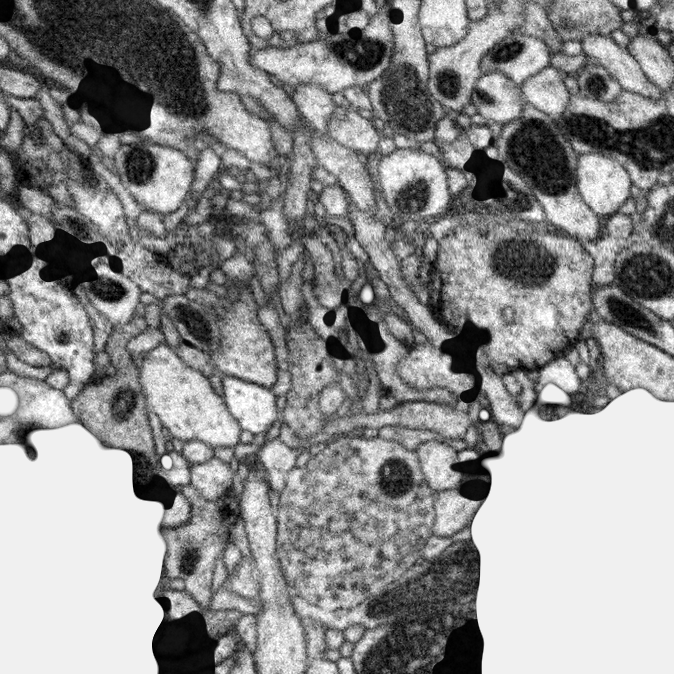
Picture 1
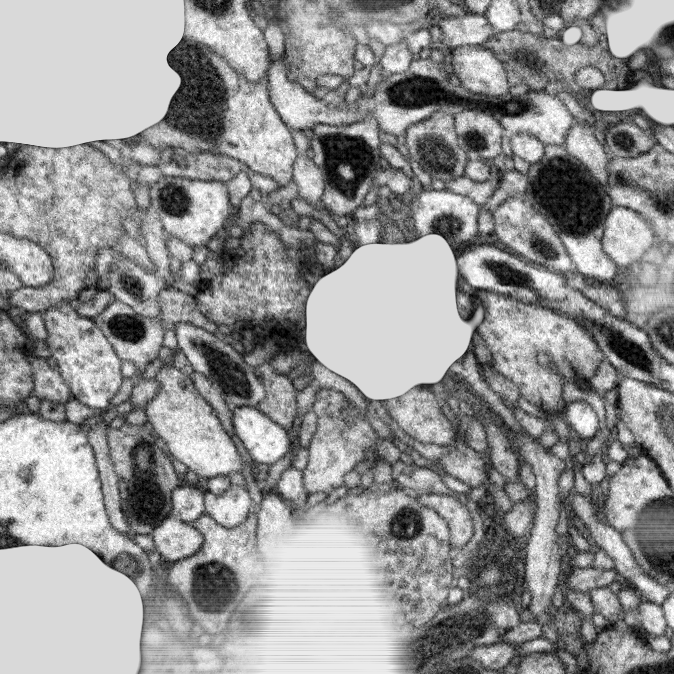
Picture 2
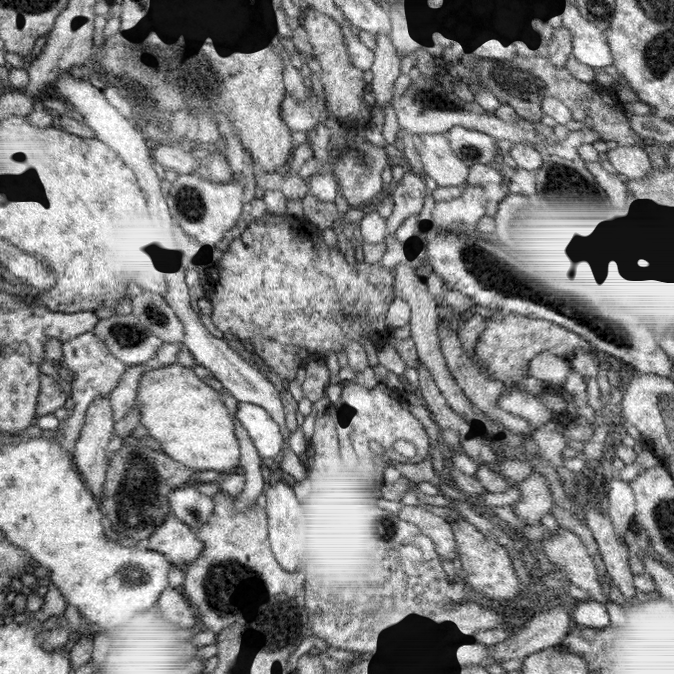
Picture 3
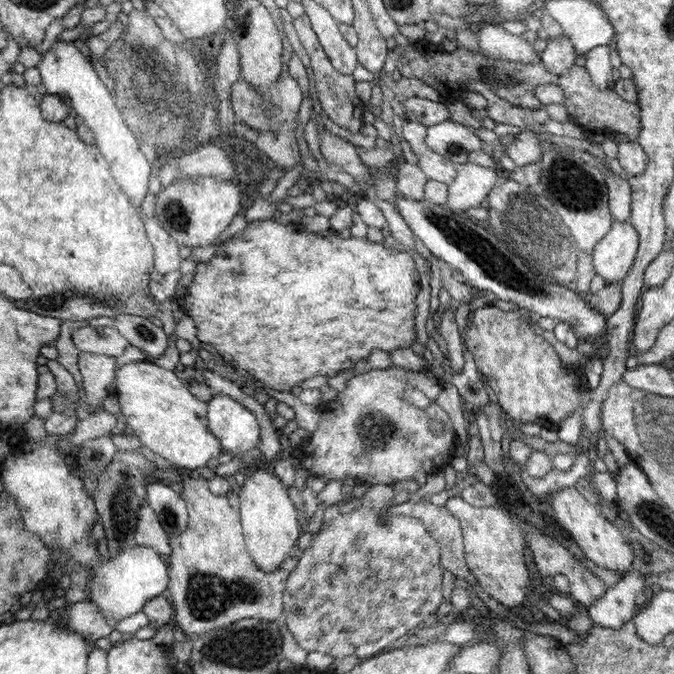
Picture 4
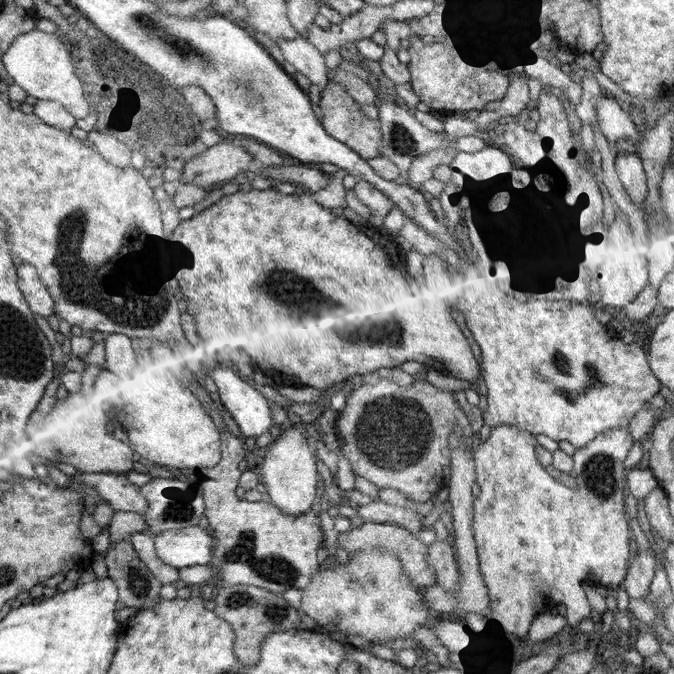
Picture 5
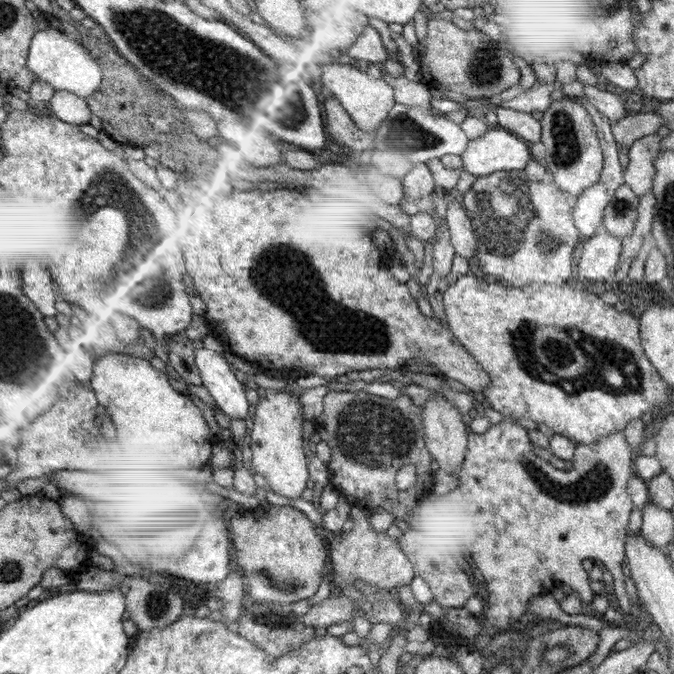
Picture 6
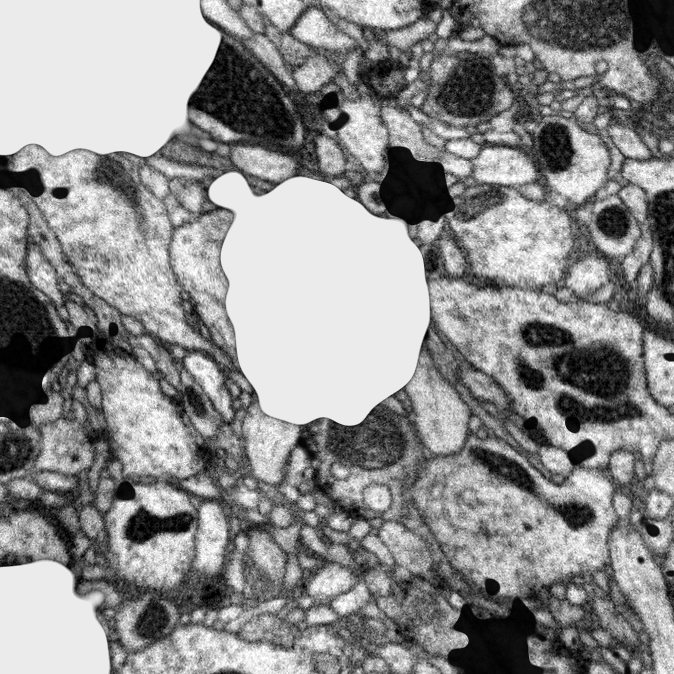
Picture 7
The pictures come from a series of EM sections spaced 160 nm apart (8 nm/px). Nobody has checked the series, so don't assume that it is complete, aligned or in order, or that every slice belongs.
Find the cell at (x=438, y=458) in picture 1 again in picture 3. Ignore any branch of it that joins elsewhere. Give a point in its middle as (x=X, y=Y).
(x=435, y=528)

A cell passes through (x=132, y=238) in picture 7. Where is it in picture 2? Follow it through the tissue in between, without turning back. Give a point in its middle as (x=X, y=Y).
(x=72, y=199)

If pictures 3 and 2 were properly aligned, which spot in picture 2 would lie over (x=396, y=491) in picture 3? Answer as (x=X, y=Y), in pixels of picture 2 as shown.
(x=415, y=483)

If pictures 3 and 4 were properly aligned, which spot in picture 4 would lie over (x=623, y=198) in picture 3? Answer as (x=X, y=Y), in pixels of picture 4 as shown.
(x=622, y=194)

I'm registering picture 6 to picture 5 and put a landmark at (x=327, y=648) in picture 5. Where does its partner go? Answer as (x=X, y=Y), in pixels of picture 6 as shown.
(x=335, y=655)

